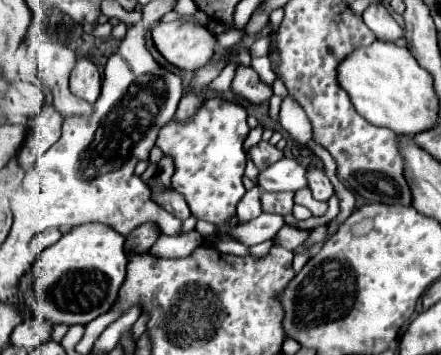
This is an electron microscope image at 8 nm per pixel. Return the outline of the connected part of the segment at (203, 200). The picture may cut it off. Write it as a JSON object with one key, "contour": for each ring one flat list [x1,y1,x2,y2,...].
{"contour":[[211,97,203,101,203,107,195,111,195,119,191,123,175,123,175,117,163,131,159,131,157,147,175,159,175,173,171,177,171,187,183,193,191,213,197,219,215,223,221,233,227,233,245,245,257,245,269,241,277,235,277,231,285,225,281,215,261,213,257,219,239,223,235,227,227,225,227,219,236,215,236,206,246,192,241,183,244,176,245,149,243,141,249,135,247,113,241,105,225,101,221,97]]}

